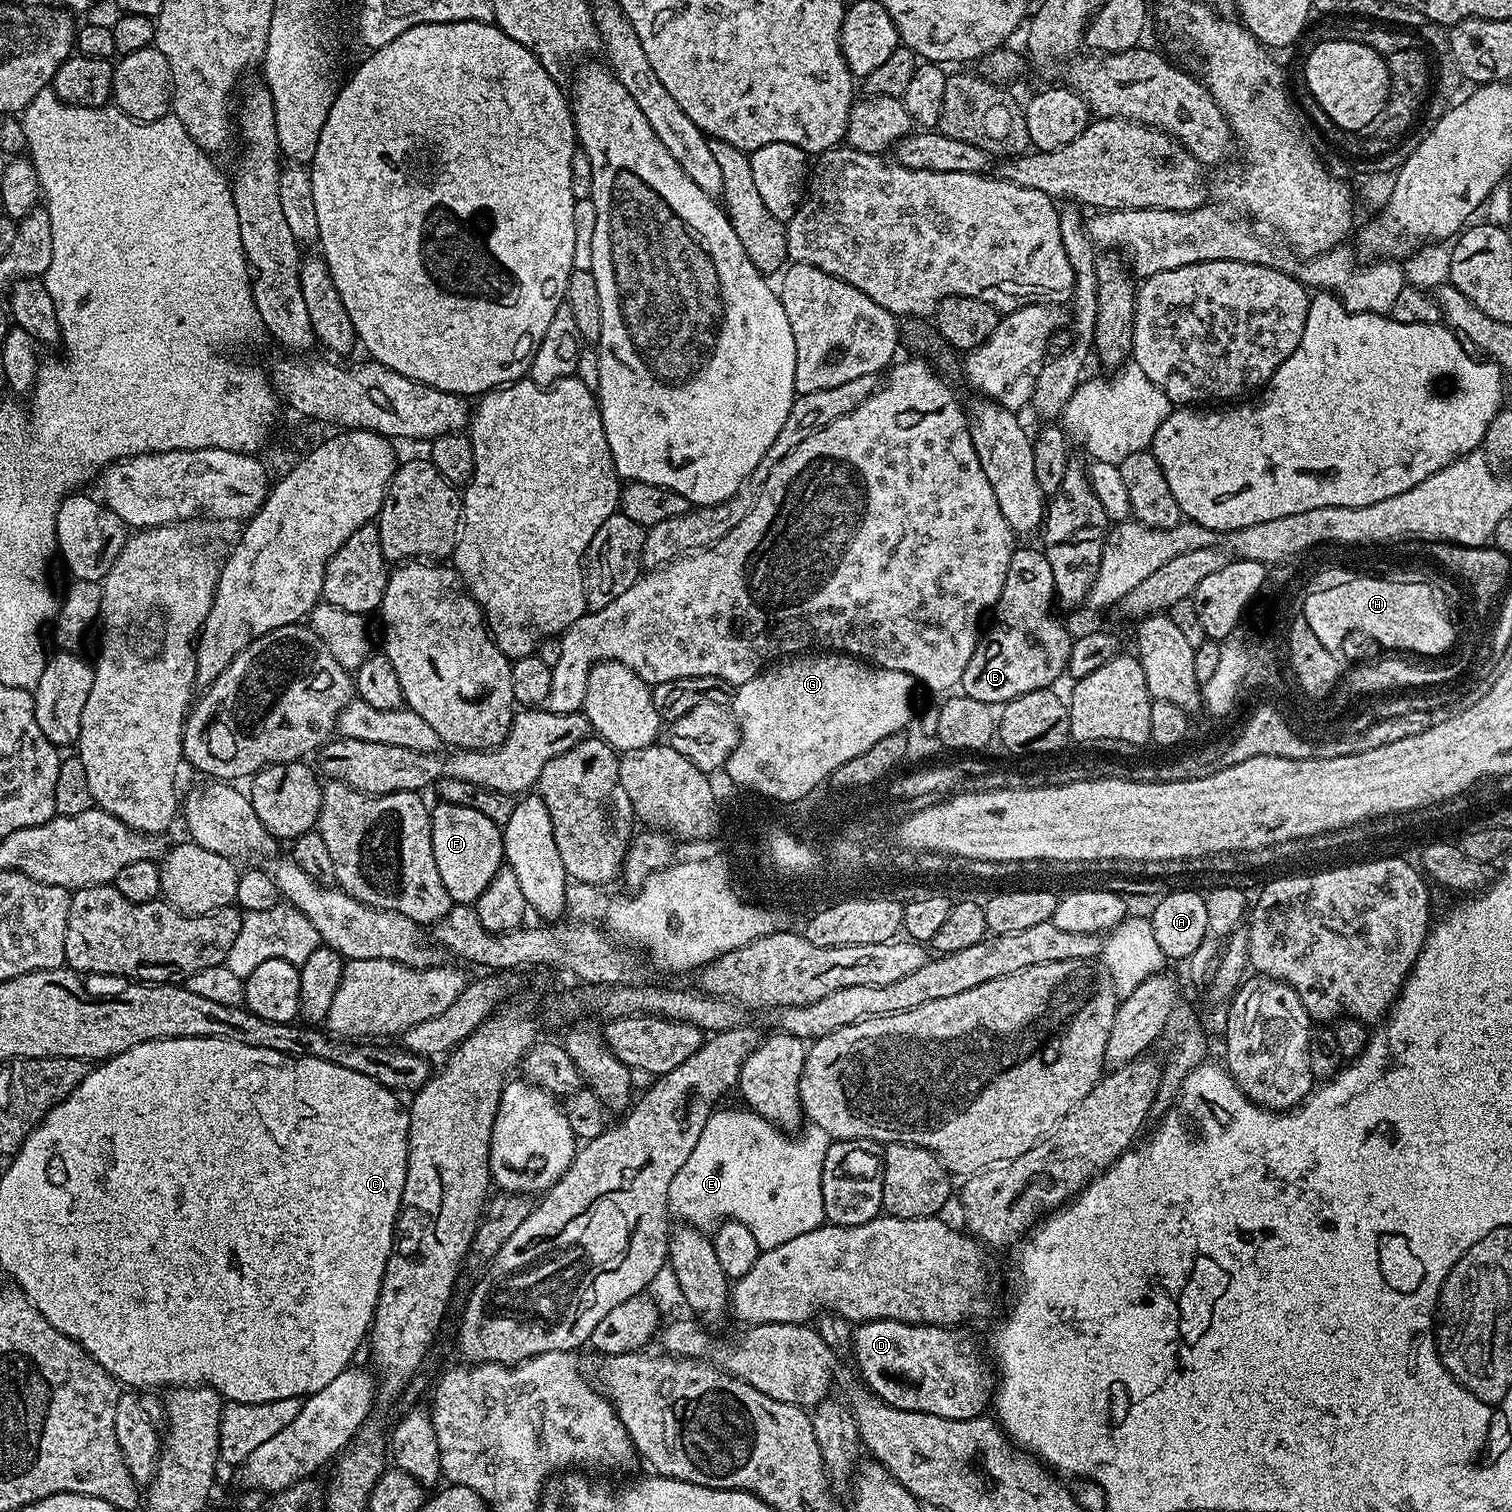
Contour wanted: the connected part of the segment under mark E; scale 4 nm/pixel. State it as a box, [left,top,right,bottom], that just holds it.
[668,1111,833,1250]

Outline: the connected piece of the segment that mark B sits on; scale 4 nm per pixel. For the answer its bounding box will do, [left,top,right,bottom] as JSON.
[958,547,1073,706]

